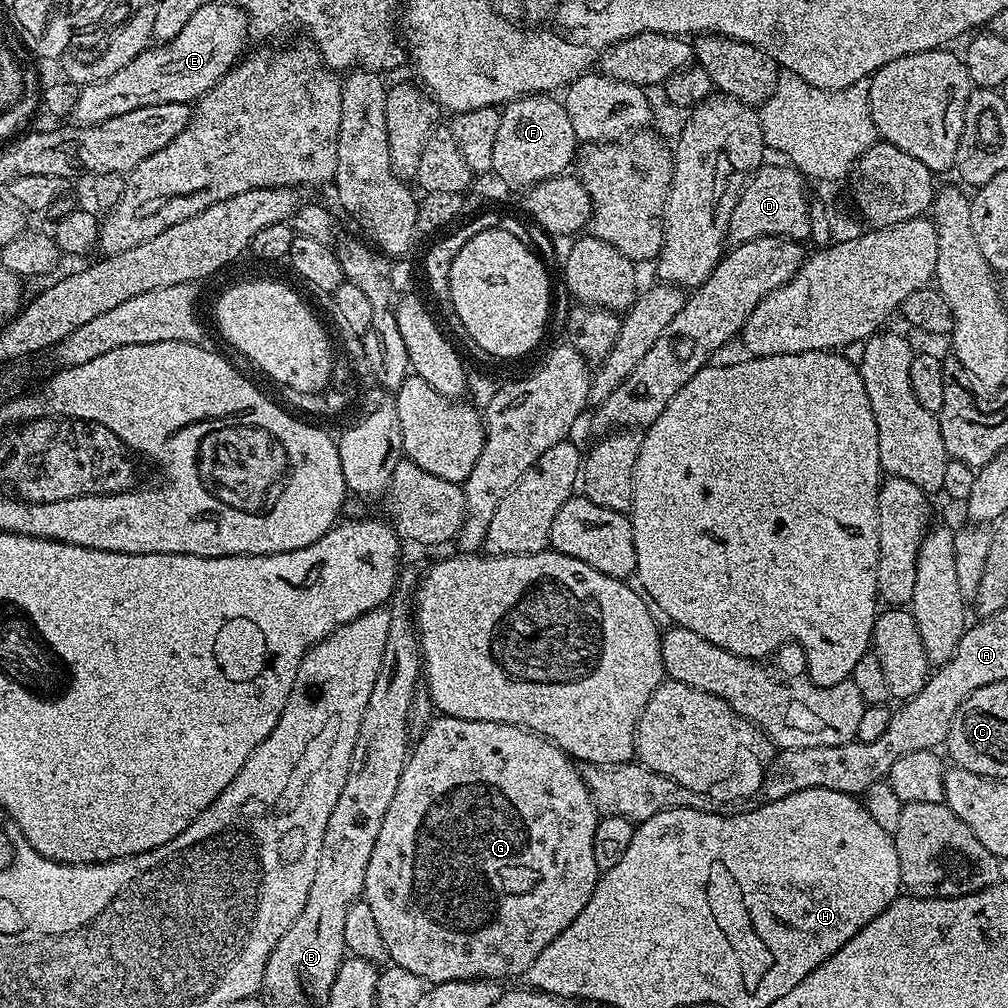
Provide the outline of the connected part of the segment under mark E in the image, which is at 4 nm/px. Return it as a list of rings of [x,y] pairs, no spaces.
[[[210,2],[195,12],[178,35],[163,46],[138,54],[134,62],[126,62],[126,66],[122,66],[118,74],[110,74],[110,78],[83,85],[78,102],[74,102],[71,123],[94,126],[118,118],[118,114],[130,114],[130,110],[166,102],[191,105],[205,96],[241,59],[240,51],[247,36],[250,36],[250,17],[243,8],[230,2]]]

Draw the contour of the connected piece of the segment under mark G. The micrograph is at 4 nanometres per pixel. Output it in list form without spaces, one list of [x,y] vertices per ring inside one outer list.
[[[436,714],[422,729],[419,736],[420,741],[417,744],[415,741],[414,747],[409,751],[408,761],[405,762],[402,770],[402,778],[398,778],[398,790],[394,790],[394,802],[390,802],[390,810],[386,810],[386,818],[382,818],[382,830],[378,830],[378,842],[374,842],[374,850],[370,854],[370,866],[366,866],[366,882],[362,893],[363,899],[367,900],[370,910],[374,914],[378,931],[382,933],[382,942],[386,942],[387,959],[395,967],[410,970],[410,974],[418,974],[418,978],[422,978],[429,985],[454,982],[455,980],[494,980],[500,982],[504,980],[503,976],[523,977],[527,973],[528,967],[538,958],[538,954],[542,954],[542,950],[546,950],[546,946],[550,946],[550,942],[554,942],[554,938],[558,938],[558,934],[562,934],[562,930],[566,930],[566,926],[570,926],[570,922],[574,922],[574,918],[578,918],[578,914],[582,914],[586,902],[590,902],[590,898],[594,894],[596,881],[601,875],[600,867],[594,862],[594,830],[596,829],[598,813],[590,798],[590,790],[586,786],[581,769],[577,767],[572,757],[567,756],[557,744],[553,744],[545,736],[540,736],[529,728],[519,728],[517,724],[454,718],[453,716]]]

